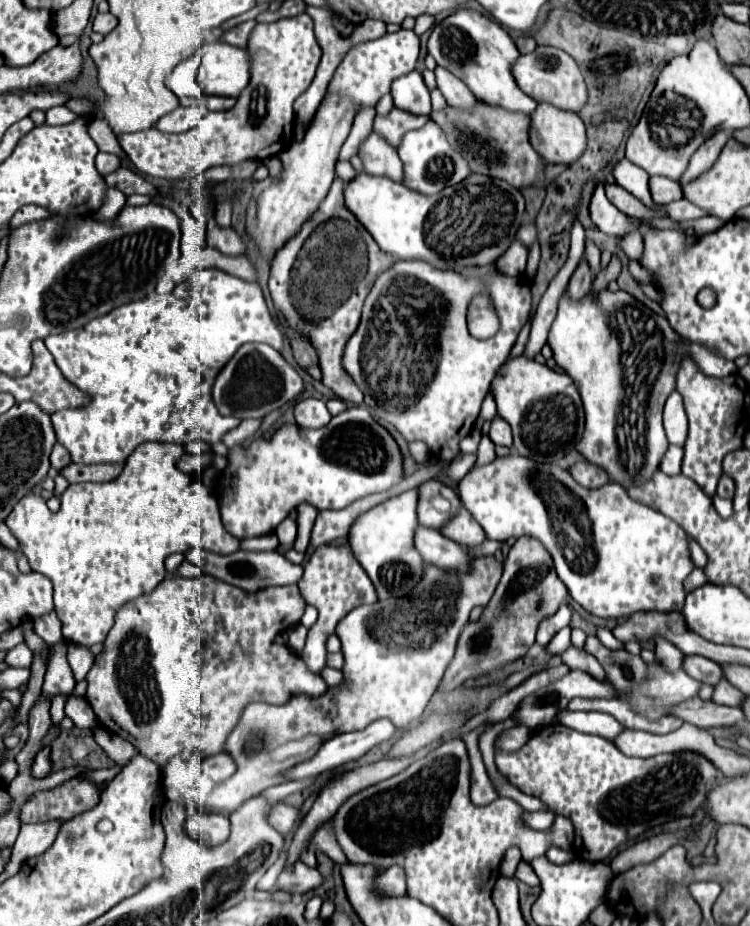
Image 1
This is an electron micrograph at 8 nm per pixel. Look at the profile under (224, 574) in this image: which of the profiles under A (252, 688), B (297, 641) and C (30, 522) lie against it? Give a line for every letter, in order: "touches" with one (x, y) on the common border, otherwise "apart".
A: touches (243, 589)
B: apart
C: touches (212, 551)

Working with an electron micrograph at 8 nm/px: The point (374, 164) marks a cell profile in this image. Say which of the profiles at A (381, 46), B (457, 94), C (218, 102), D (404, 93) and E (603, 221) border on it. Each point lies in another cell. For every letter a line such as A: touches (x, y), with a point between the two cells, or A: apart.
A: apart
B: apart
C: apart
D: apart
E: apart

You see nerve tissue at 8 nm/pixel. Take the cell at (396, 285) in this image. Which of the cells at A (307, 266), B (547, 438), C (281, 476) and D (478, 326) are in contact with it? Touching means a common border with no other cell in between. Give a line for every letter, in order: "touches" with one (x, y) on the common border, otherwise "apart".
A: touches (354, 333)
B: touches (496, 374)
C: touches (369, 409)
D: touches (494, 311)

